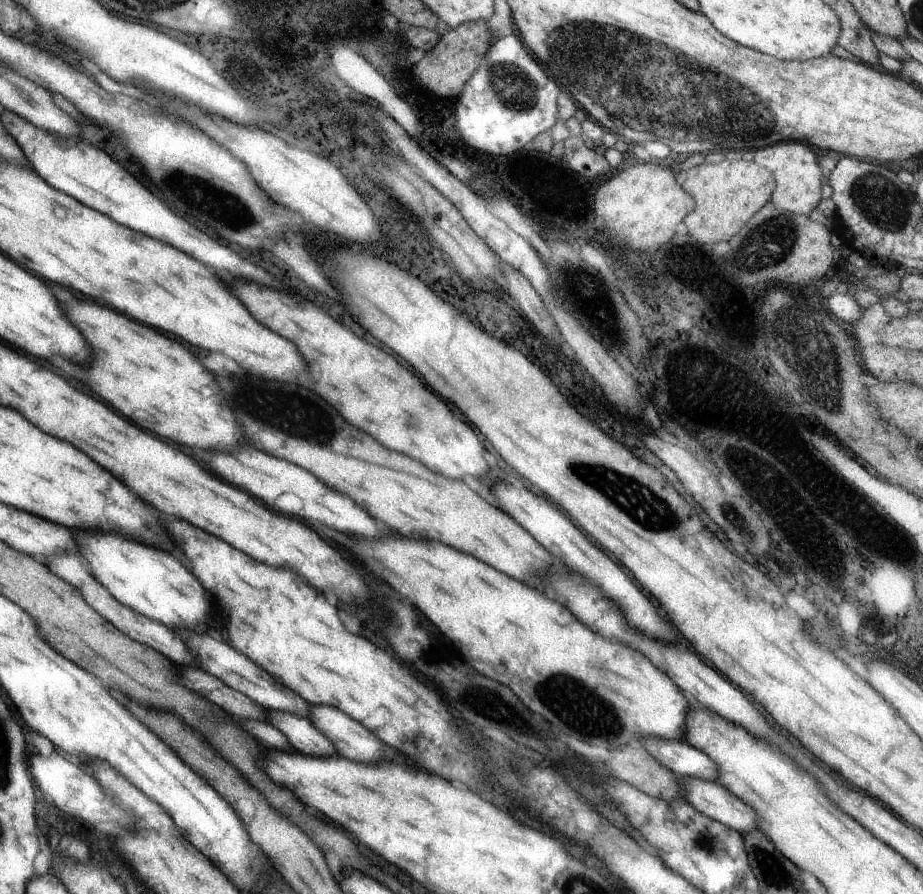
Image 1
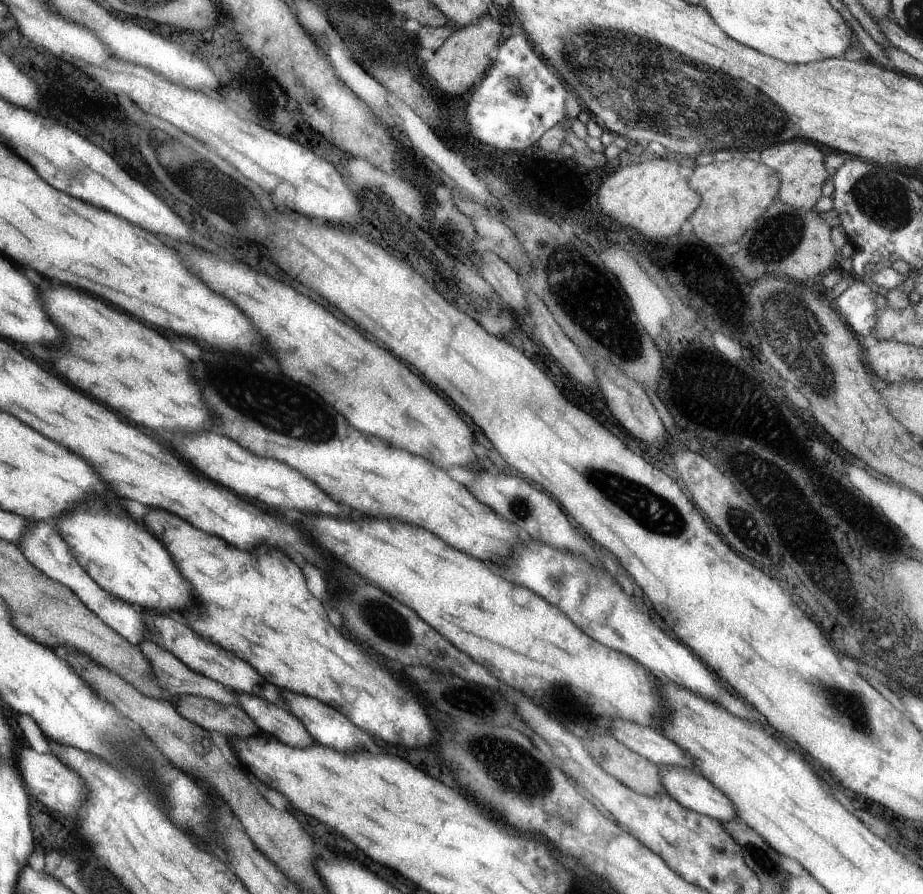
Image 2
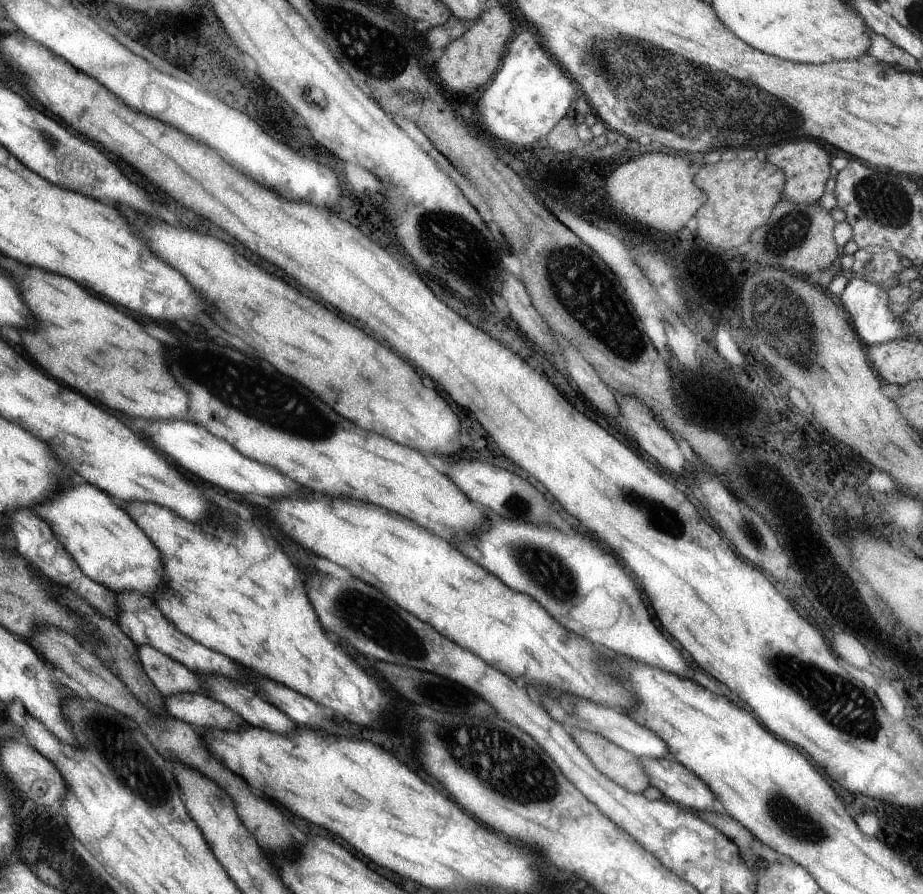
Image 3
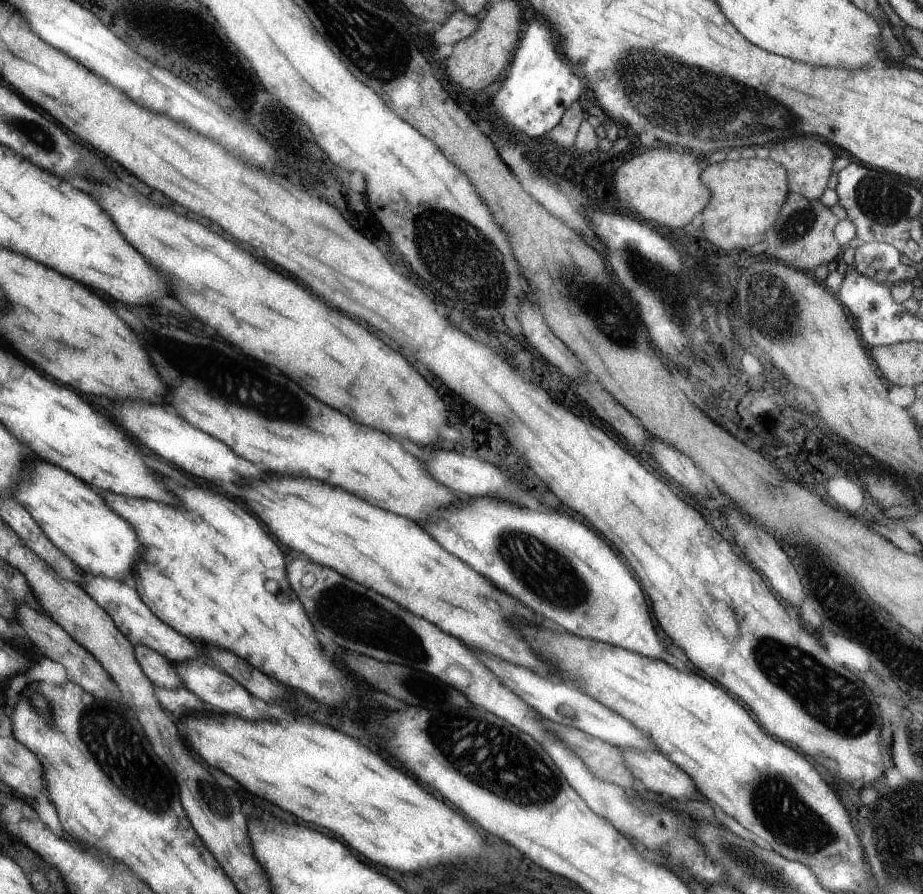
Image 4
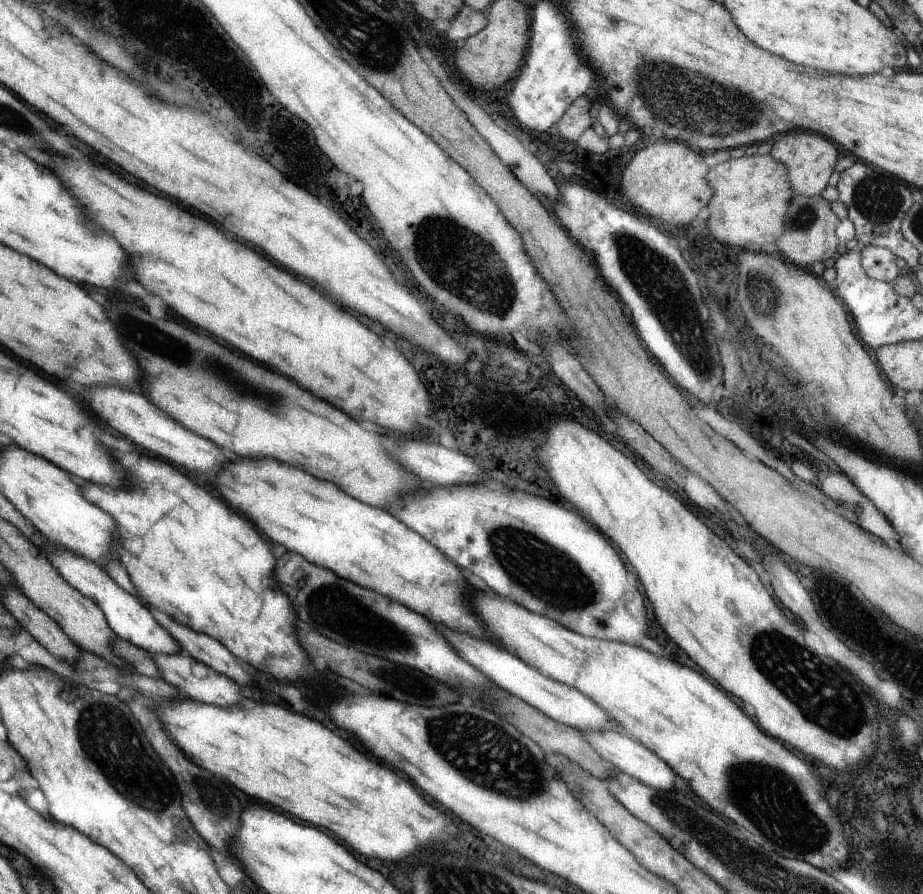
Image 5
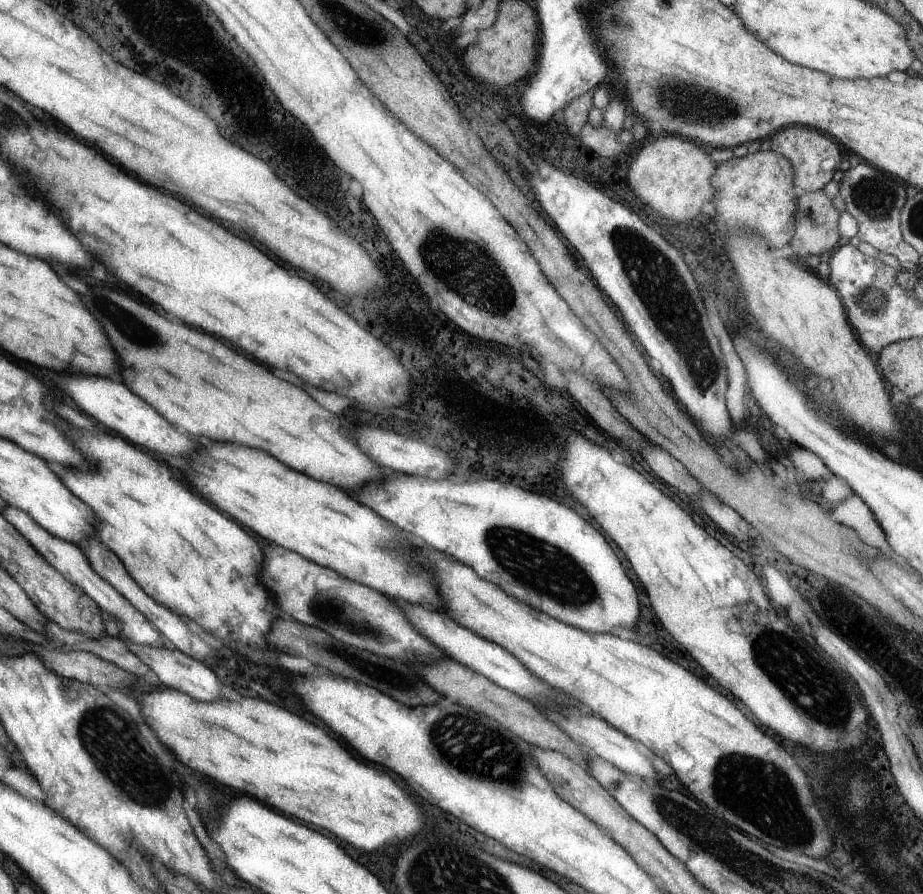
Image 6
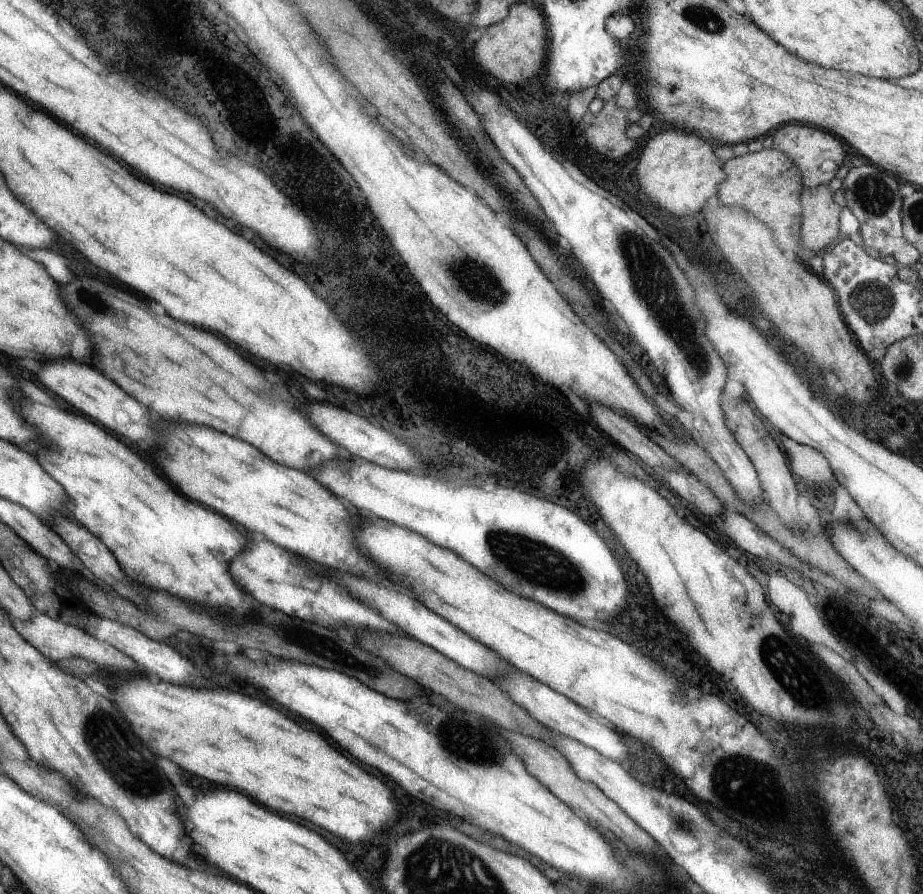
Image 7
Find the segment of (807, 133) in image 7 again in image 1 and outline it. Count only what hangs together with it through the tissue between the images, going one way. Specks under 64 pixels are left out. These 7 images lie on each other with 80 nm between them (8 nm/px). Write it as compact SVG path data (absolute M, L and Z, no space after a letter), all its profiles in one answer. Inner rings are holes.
M780 142L774 146L766 146L756 152L754 162L770 170L770 174L774 176L775 186L771 202L775 208L800 215L809 215L817 208L822 199L821 189L824 179L820 164L816 160L816 152L810 146L802 142Z

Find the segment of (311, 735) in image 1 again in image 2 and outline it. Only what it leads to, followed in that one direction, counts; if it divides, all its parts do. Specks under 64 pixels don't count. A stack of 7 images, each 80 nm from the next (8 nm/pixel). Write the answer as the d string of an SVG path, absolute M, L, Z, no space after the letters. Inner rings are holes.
M236 694L238 704L244 708L244 712L250 716L250 720L268 734L276 734L276 738L284 738L290 746L308 746L312 744L312 736L306 732L300 720L296 720L288 710L274 706L272 702L248 696L248 694Z

